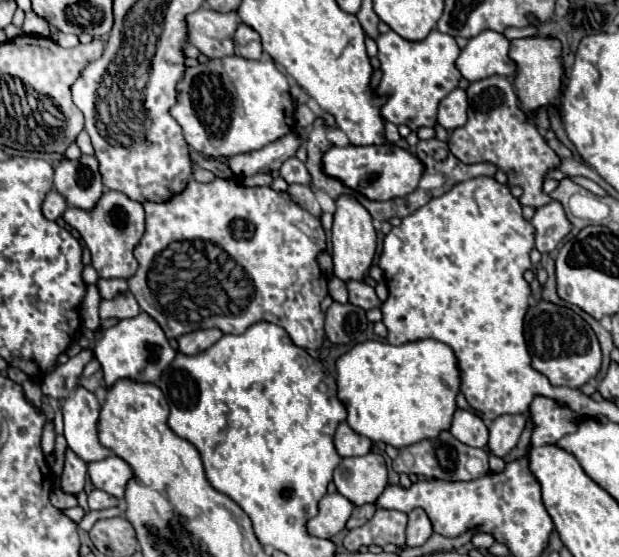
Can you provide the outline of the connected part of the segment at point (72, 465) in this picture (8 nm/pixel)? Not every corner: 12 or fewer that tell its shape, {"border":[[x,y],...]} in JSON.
{"border":[[71,449],[65,451],[63,491],[81,493],[87,463]]}

